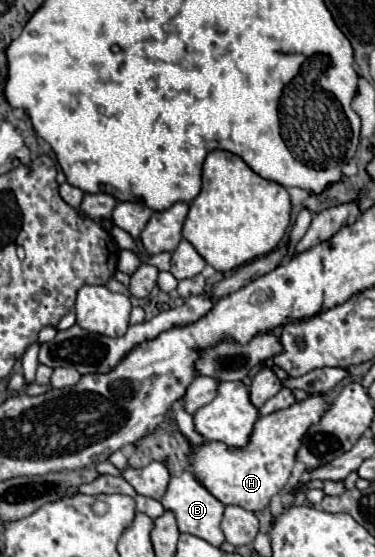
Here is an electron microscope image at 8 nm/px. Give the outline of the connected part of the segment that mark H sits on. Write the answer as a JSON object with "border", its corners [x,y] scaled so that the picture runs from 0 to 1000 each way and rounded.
{"border":[[[832,706],[816,716],[789,720],[779,731],[693,749],[677,763],[667,795],[645,806],[608,803],[581,792],[544,795],[528,810],[507,813],[507,831],[517,835],[523,860],[597,907],[635,907],[677,921],[699,917],[720,896],[768,867],[811,777],[821,767],[853,756],[869,734],[869,713],[859,706]]]}

